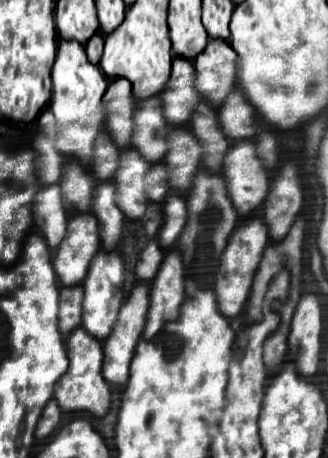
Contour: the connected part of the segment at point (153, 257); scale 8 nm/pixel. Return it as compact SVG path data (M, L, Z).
M149 240L147 246L143 248L141 256L139 256L139 262L137 262L137 268L135 268L135 274L139 280L143 282L151 282L155 272L159 270L159 264L165 256L165 250L159 246L157 240Z

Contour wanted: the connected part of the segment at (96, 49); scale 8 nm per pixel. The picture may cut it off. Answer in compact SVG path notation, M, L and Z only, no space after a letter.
M95 32L95 34L89 38L89 42L85 44L85 52L87 52L87 56L89 56L89 60L91 60L93 64L99 64L101 54L103 54L103 36L101 36L99 32Z

